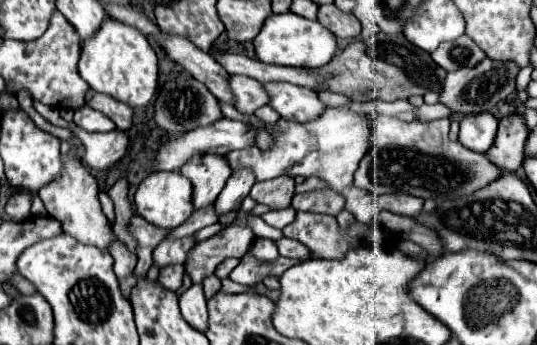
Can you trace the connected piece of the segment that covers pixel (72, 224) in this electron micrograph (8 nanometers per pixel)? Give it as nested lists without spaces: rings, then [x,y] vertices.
[[[73,152],[61,154],[61,174],[57,176],[57,180],[53,180],[51,184],[45,184],[45,188],[41,188],[37,194],[43,200],[49,216],[57,218],[63,226],[63,232],[71,234],[73,238],[77,238],[81,244],[91,244],[97,246],[101,250],[107,250],[111,240],[113,240],[113,232],[111,232],[111,224],[105,218],[101,204],[99,204],[99,184],[97,180],[89,174],[89,170],[73,156]]]

